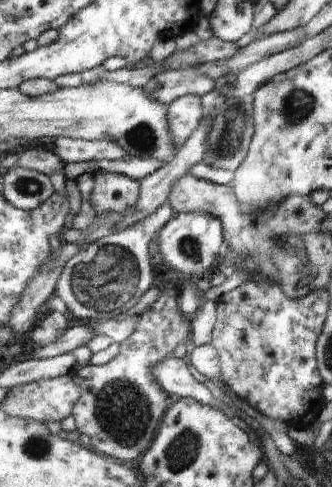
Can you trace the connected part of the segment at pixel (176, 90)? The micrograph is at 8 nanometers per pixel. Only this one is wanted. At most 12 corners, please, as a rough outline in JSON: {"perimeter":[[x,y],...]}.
{"perimeter":[[197,67],[164,70],[143,89],[168,107],[184,95],[201,97],[216,82]]}

